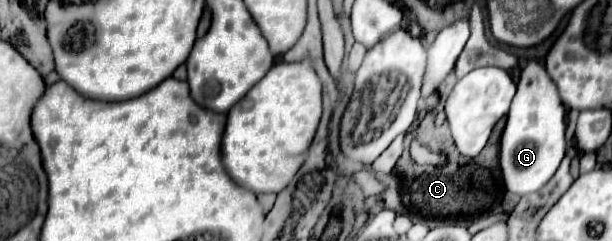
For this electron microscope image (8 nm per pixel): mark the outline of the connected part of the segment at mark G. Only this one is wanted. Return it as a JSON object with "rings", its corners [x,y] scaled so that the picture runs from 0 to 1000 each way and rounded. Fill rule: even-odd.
{"rings":[[[866,249],[850,307],[846,382],[837,415],[830,506],[817,589],[817,697],[824,763],[840,805],[866,805],[882,788],[915,689],[925,631],[925,456],[912,407],[908,349],[895,324],[892,282]]]}

